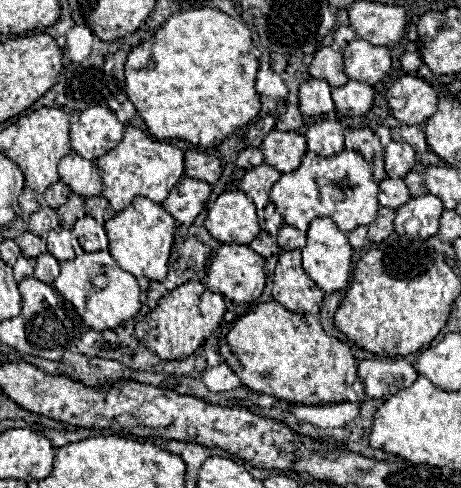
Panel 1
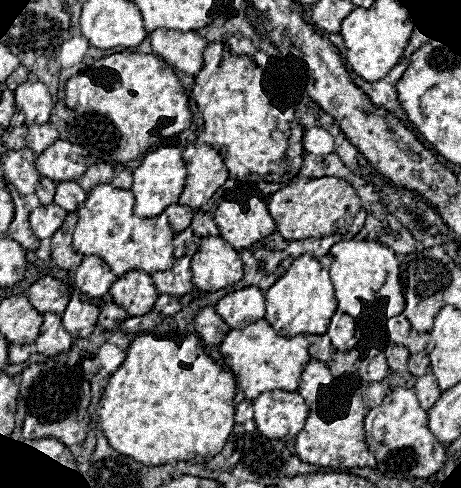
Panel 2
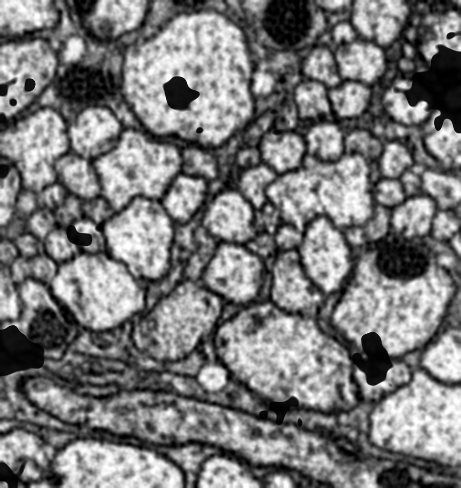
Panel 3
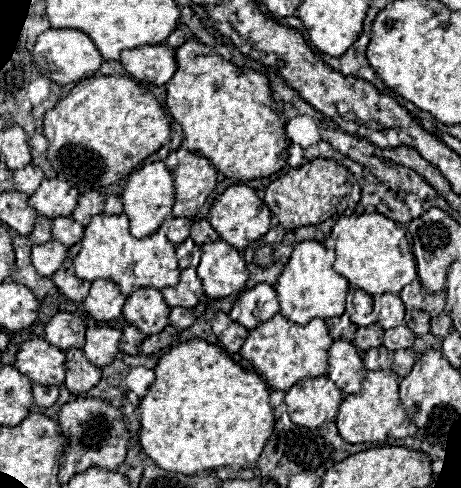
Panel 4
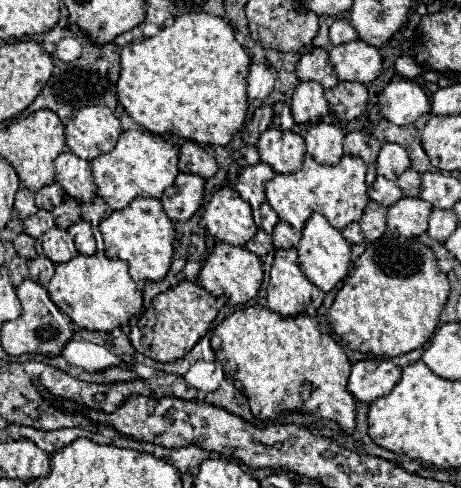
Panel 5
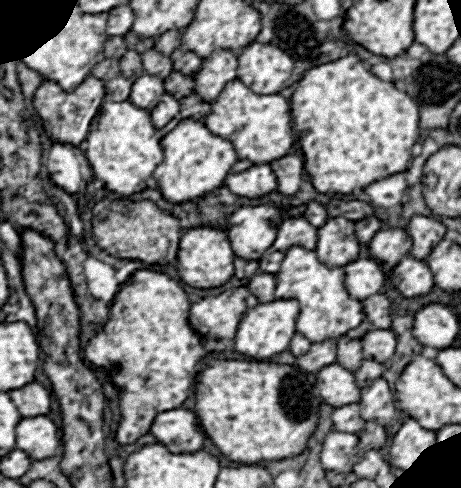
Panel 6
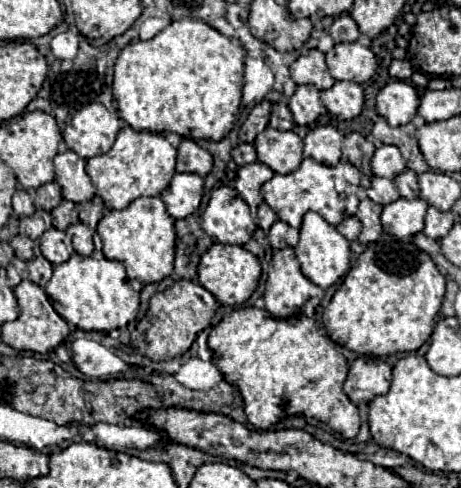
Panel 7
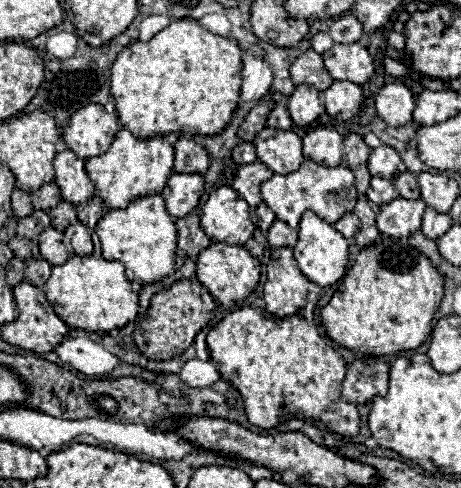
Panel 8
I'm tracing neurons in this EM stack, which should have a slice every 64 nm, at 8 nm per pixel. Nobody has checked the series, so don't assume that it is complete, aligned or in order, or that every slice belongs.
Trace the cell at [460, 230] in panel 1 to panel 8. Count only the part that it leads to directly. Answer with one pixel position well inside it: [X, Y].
[435, 225]

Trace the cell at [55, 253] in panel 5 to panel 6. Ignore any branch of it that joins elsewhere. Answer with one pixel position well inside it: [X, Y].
[146, 90]

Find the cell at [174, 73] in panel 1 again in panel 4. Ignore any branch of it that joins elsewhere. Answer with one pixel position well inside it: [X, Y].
[202, 410]

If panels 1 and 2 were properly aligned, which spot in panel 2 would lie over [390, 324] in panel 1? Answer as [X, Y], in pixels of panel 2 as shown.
[144, 88]

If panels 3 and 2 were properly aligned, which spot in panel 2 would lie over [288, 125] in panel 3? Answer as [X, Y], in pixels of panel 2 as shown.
[116, 310]

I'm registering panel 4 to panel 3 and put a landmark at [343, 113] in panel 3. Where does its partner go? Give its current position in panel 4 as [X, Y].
[76, 320]

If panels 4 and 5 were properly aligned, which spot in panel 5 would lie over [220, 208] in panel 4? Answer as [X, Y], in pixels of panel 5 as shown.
[254, 273]

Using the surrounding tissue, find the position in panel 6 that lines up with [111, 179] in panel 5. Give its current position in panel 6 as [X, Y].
[231, 108]

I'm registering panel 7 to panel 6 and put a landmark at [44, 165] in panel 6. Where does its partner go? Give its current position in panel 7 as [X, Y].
[73, 371]

